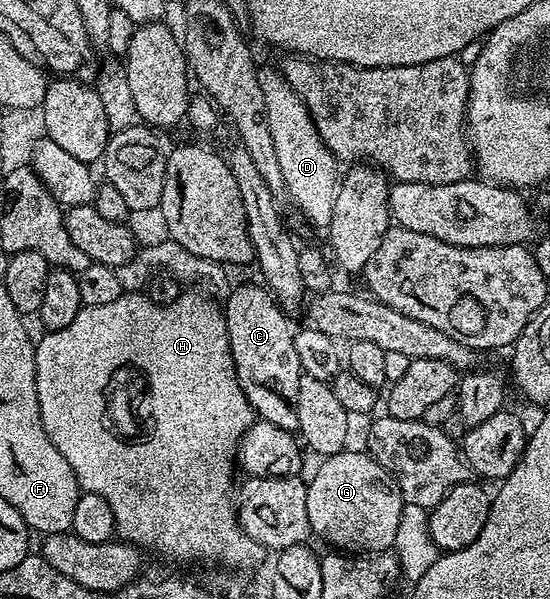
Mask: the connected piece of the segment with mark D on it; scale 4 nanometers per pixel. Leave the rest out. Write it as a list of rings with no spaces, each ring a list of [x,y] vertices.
[[[261,65],[257,68],[259,85],[264,97],[264,113],[269,125],[269,132],[273,139],[273,145],[277,153],[277,160],[285,179],[288,196],[298,203],[302,213],[315,225],[321,229],[328,228],[331,221],[331,215],[334,213],[335,197],[337,196],[337,184],[339,182],[338,160],[330,153],[322,138],[319,137],[317,126],[314,125],[310,111],[307,109],[304,101],[299,98],[290,87],[290,83],[280,73],[278,68],[271,65]]]

